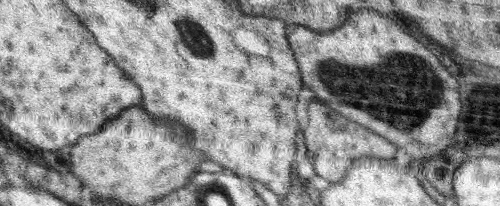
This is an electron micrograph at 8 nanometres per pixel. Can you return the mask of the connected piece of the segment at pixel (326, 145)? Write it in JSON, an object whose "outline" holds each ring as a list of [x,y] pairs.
{"outline":[[[309,103],[309,127],[307,131],[311,131],[313,135],[323,135],[323,139],[307,139],[307,149],[311,151],[309,155],[313,157],[315,173],[321,177],[331,181],[339,181],[345,177],[347,168],[361,157],[379,157],[379,159],[394,159],[397,153],[397,147],[390,141],[385,141],[383,137],[375,135],[373,131],[353,123],[351,120],[341,117],[339,113],[335,113],[333,109],[321,105],[321,103]]]}

